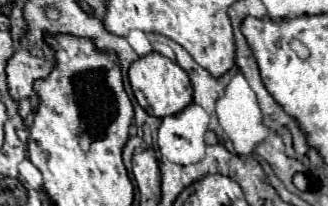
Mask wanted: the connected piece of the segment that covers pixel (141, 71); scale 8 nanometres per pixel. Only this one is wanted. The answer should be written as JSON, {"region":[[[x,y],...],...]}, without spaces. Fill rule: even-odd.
{"region":[[[150,53],[150,55],[140,57],[138,61],[134,61],[130,65],[128,77],[130,77],[132,89],[134,89],[134,95],[140,103],[140,107],[148,115],[158,117],[158,119],[180,113],[194,99],[192,97],[192,83],[188,79],[188,73],[178,63],[170,61],[168,57],[164,57],[160,53]]]}

